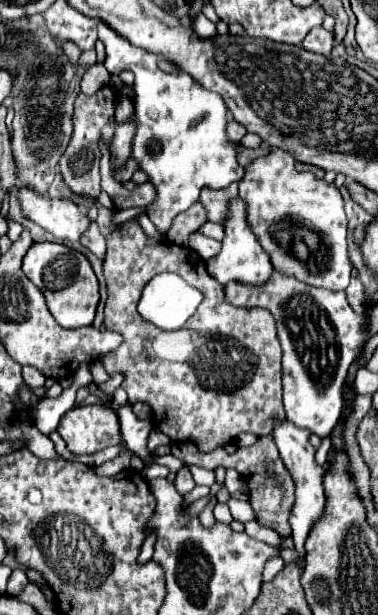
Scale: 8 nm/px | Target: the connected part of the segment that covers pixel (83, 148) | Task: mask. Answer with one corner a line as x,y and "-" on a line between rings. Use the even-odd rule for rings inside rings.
112,87
100,89
96,95
78,95
74,101
74,133
72,139
60,159
60,171
64,177
64,183
74,191
90,197
98,197
100,193
100,151
98,151
98,137
102,127
108,123
108,119
114,115
116,105
116,93

